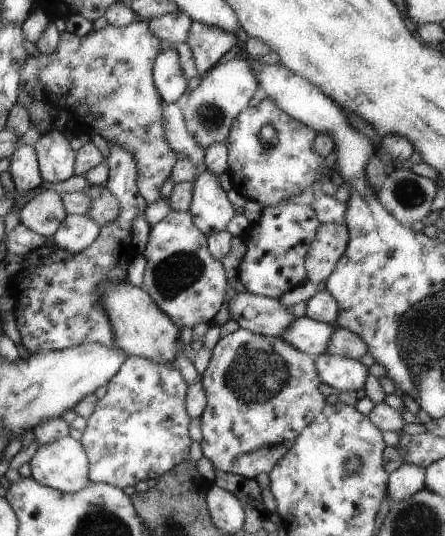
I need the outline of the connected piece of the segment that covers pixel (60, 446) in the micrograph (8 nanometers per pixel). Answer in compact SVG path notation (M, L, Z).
M72 436L39 447L29 464L36 481L62 493L76 493L92 483L86 450Z

